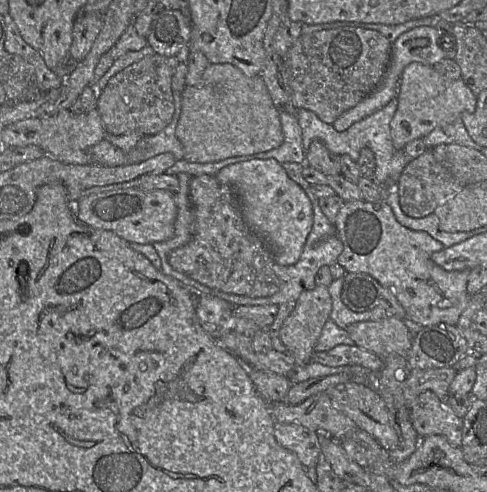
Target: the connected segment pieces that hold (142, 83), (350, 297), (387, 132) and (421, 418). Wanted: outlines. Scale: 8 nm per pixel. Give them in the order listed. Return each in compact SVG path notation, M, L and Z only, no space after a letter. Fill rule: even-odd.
M146 55L112 76L100 91L97 109L108 134L154 135L170 122L174 113L172 77L179 64L175 56Z
M346 272L343 276L341 299L354 312L382 307L388 316L404 320L406 313L394 292L365 273Z
M395 97L383 108L355 122L344 131L337 131L332 124L321 121L314 112L300 108L296 111L296 115L302 130L303 149L306 152L311 142L317 139L333 154L349 155L356 162L360 157L360 151L365 147L370 148L374 153L376 163L373 177L382 185L388 186L389 189L394 189L404 168L411 160L404 150L396 150L394 148L390 123L397 106L398 99Z
M432 391L420 394L410 409L412 425L419 437L442 435L453 446L460 447L463 439L463 418L449 410L444 400Z

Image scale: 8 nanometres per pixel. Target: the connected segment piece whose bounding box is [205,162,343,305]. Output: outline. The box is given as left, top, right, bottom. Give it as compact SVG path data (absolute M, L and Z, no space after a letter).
M287 162L283 163L282 166L285 169L288 177L304 189L309 199L311 200L313 206L312 229L307 237L305 246L303 248L299 260L295 264L289 266L283 266L276 262L274 263L273 271L281 281L281 287L275 294L271 296L251 298L248 296L230 294L213 289L212 292L206 292L205 295L211 295L214 297L221 298L233 305L281 305L285 302L296 301L299 295L305 290L312 290L316 286L315 276L318 270L322 266L330 266L331 264L336 263L338 256L343 251L343 243L336 234L336 228L334 226L334 223L330 222L320 209L318 205L319 198L317 198L312 193L311 185L303 178L302 169L304 165L295 162Z

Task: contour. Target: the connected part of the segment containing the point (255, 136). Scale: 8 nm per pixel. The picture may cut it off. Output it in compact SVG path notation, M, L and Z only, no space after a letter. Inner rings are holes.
M209 63L198 85L184 87L175 134L183 147L183 159L199 163L266 152L284 141L280 110L274 105L262 76L248 77L230 63Z

